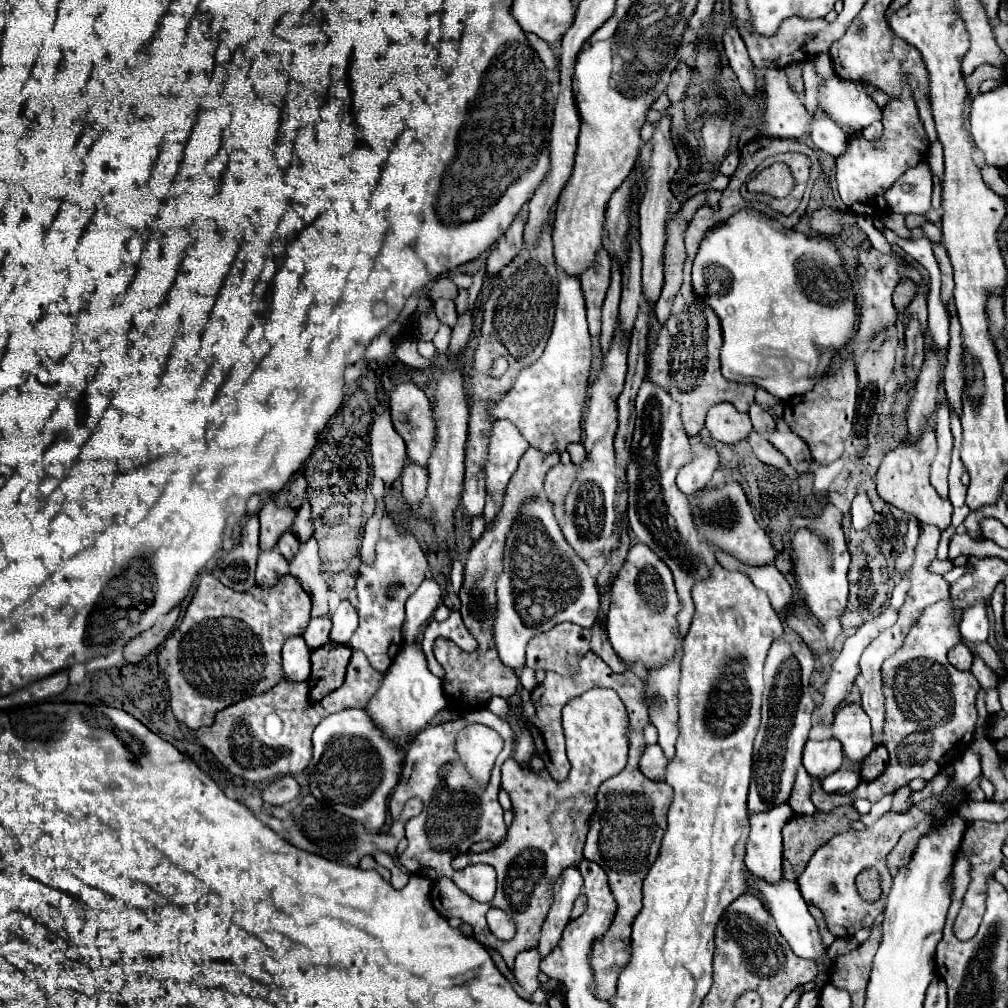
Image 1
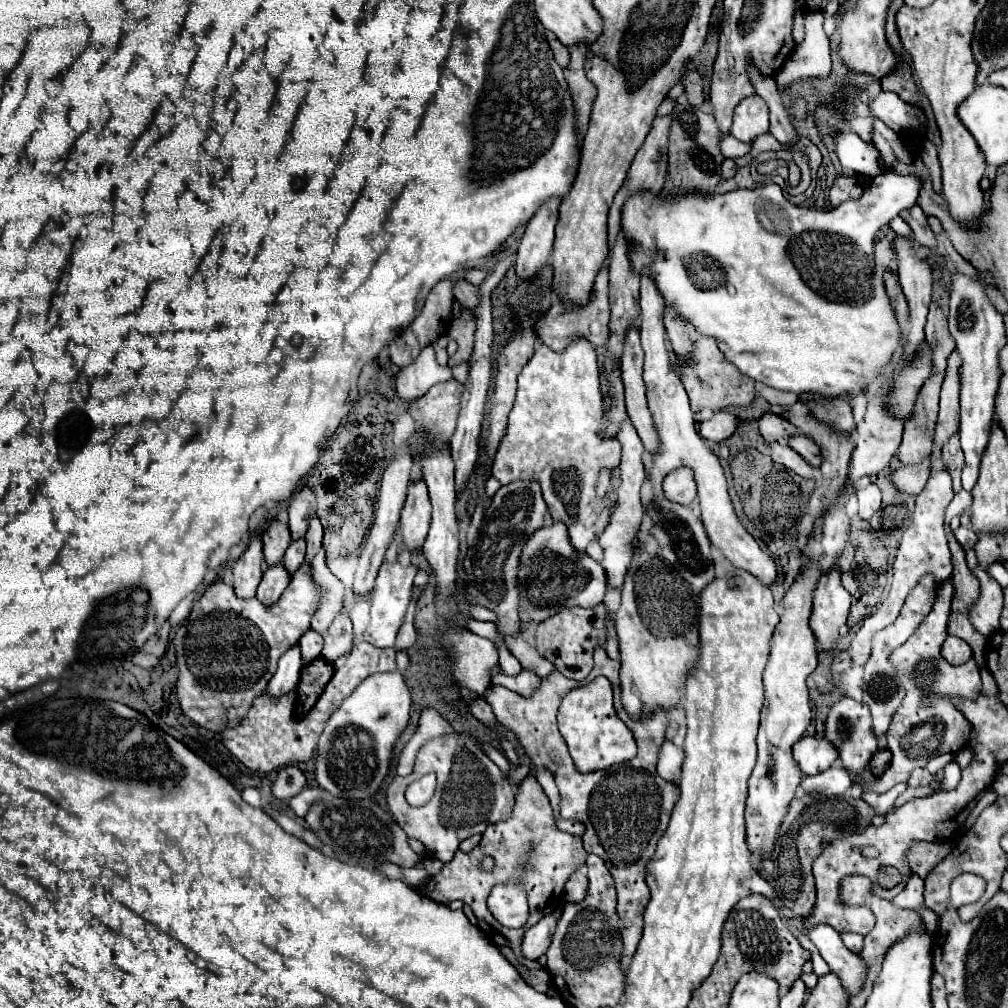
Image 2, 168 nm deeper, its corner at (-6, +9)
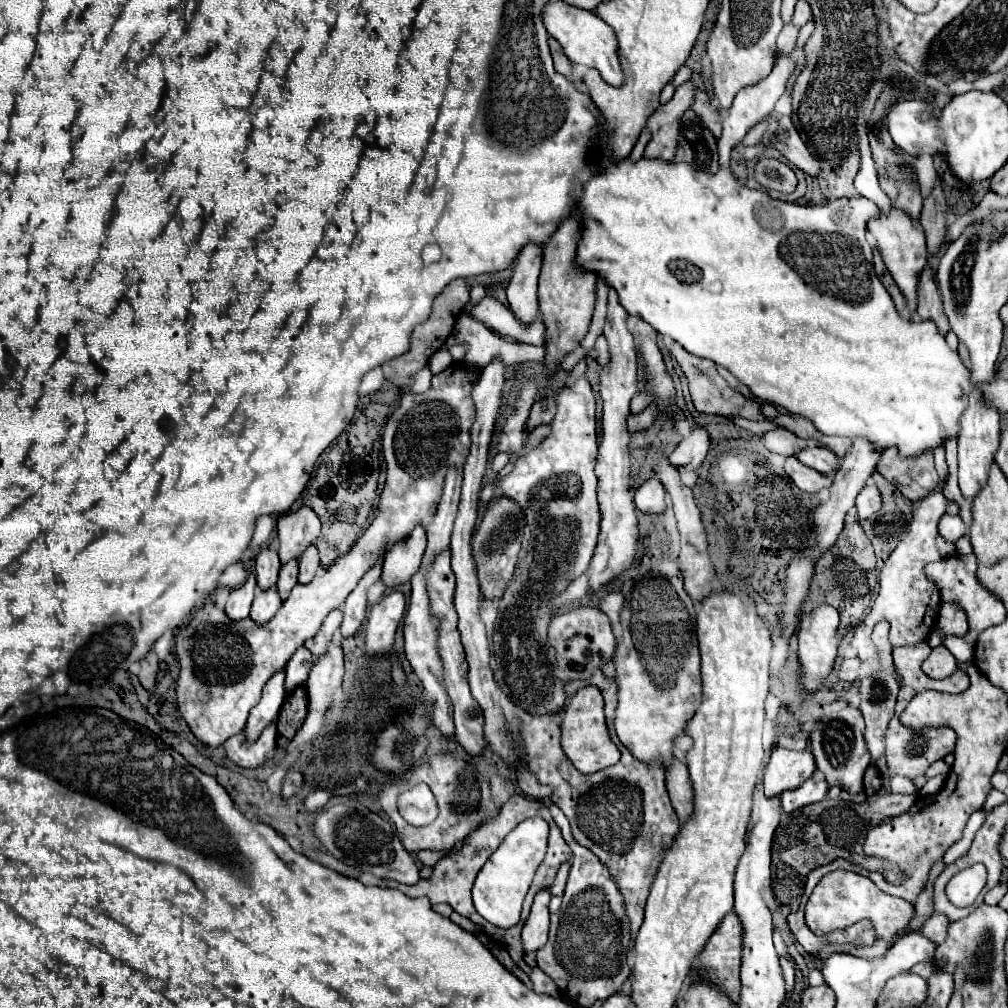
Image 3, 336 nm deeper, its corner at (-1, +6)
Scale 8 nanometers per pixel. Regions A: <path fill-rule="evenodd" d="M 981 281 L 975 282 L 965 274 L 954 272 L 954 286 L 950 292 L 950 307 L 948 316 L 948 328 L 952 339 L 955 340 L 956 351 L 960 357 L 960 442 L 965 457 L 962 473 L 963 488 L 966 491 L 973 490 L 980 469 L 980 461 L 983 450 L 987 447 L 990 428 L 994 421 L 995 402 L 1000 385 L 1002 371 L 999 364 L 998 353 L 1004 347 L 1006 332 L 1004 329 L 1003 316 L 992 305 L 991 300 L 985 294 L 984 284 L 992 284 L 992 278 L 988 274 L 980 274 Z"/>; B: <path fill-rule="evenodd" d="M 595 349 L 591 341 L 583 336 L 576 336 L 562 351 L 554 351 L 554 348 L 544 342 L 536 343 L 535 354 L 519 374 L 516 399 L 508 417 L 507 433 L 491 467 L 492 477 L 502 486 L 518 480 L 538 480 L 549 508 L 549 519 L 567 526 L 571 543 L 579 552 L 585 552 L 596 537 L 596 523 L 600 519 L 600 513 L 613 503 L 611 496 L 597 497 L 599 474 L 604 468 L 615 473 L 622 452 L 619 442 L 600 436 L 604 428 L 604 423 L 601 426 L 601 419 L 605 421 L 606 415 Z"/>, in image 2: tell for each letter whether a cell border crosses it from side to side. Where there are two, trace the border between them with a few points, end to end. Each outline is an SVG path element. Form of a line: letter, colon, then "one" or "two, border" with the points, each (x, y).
A: one
B: one

